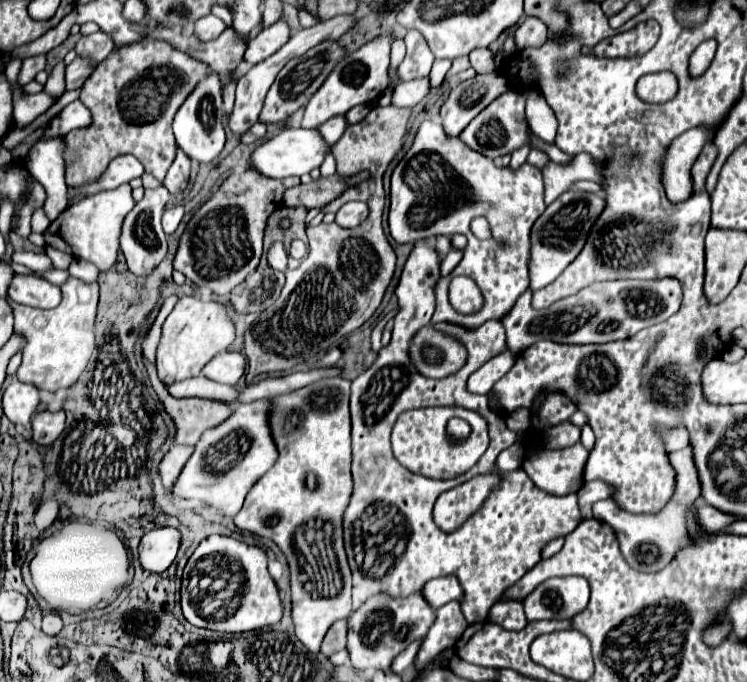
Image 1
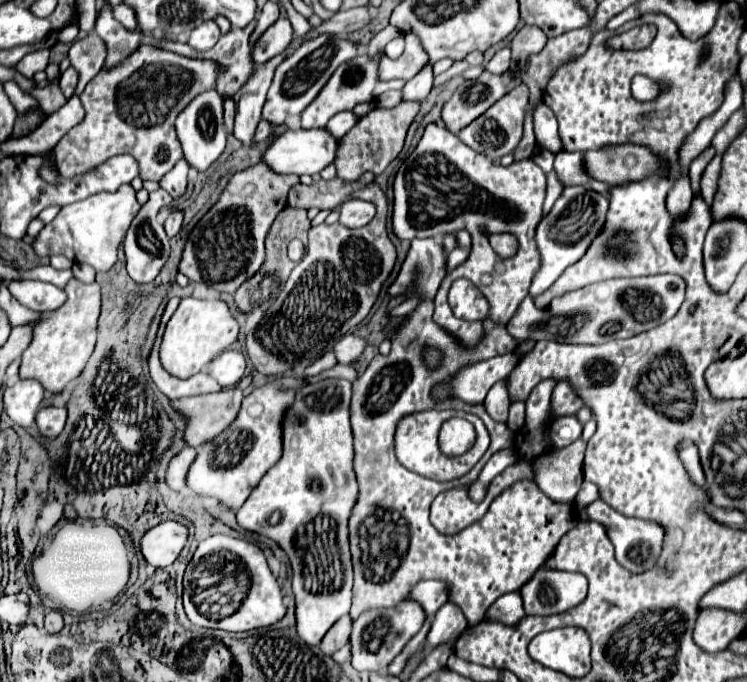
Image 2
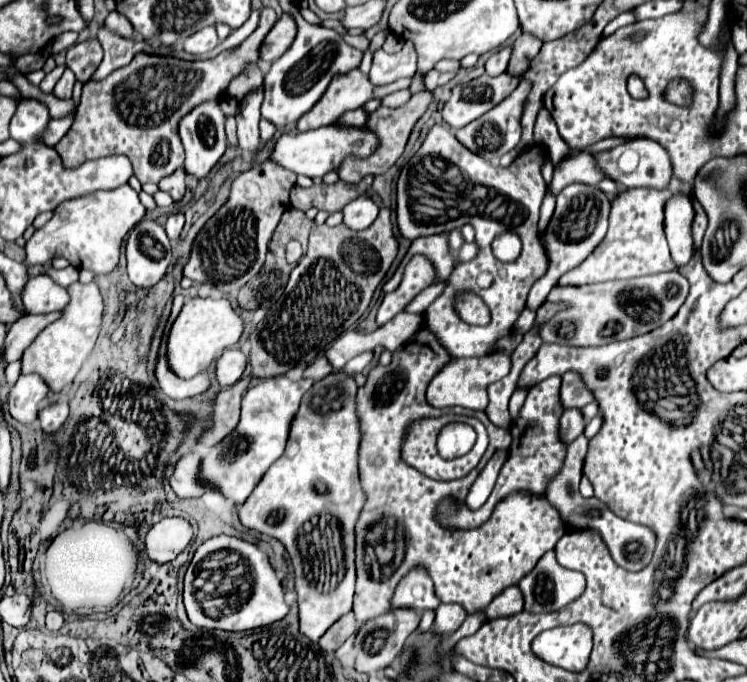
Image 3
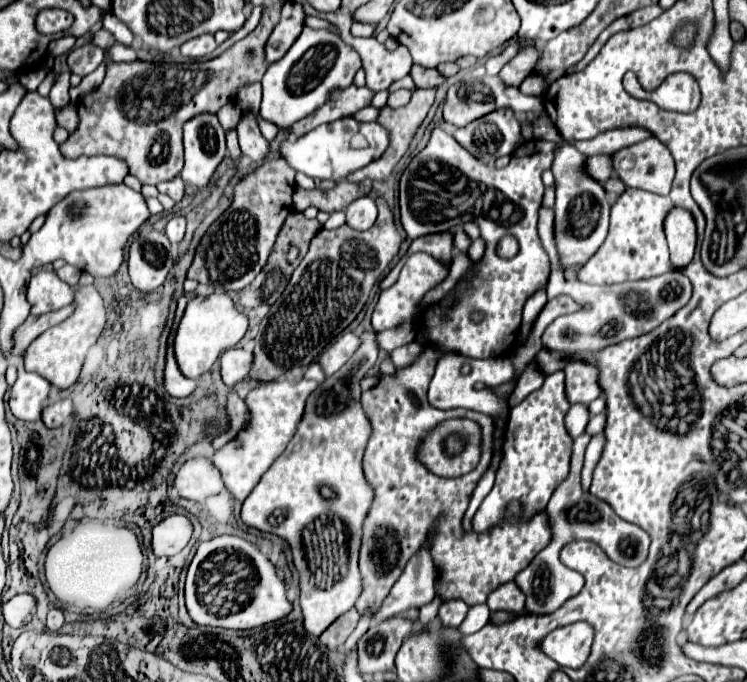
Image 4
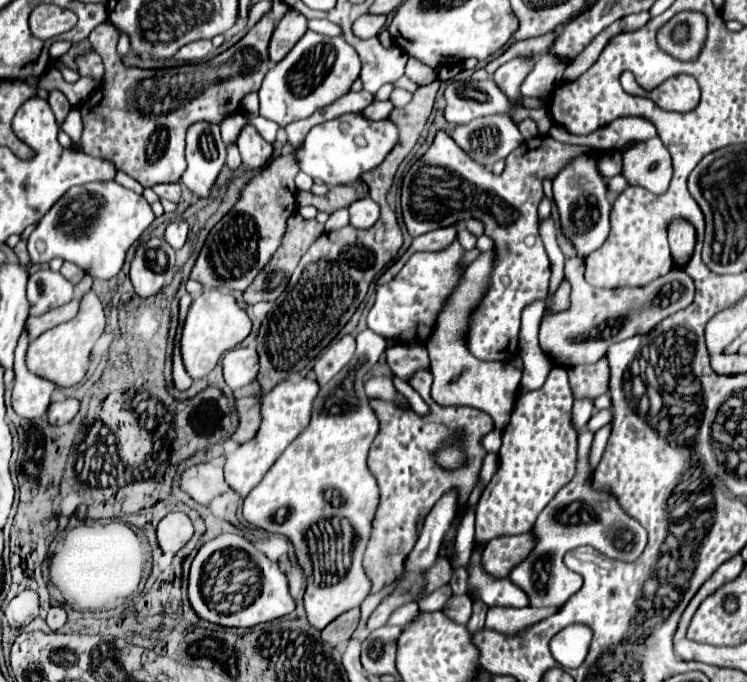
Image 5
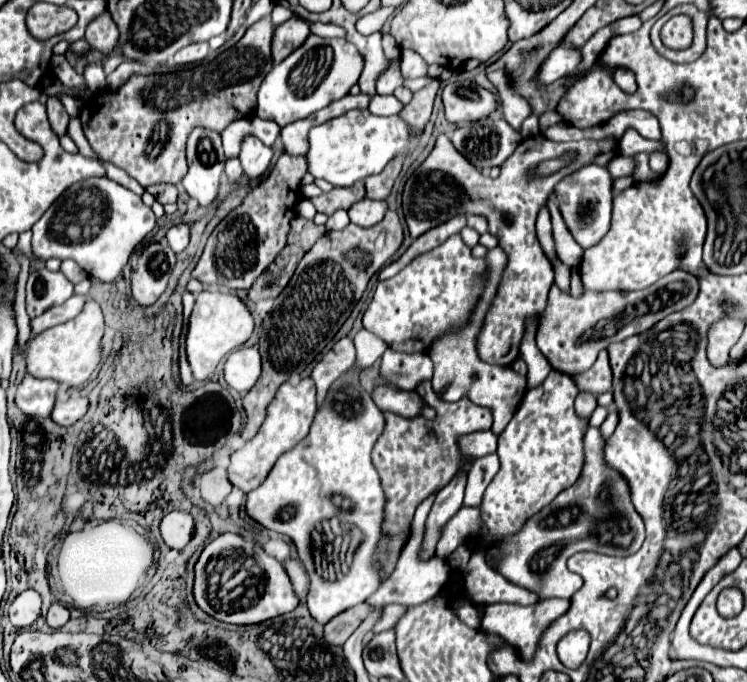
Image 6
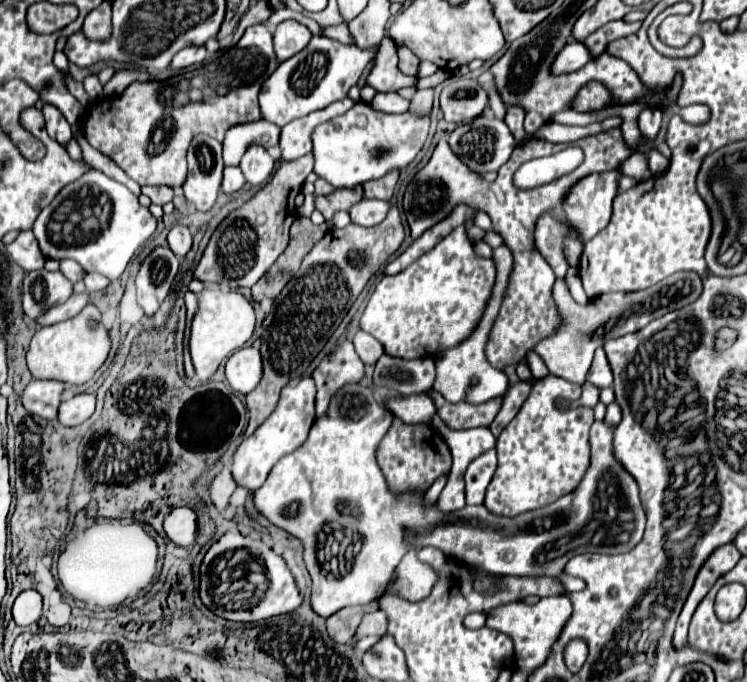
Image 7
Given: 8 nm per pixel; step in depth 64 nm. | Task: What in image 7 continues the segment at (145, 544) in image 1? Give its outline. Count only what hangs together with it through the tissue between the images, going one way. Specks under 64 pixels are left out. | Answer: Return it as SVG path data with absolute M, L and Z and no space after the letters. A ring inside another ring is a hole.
M188 506L174 508L164 520L168 538L174 540L178 546L190 546L196 540L196 528L196 510Z

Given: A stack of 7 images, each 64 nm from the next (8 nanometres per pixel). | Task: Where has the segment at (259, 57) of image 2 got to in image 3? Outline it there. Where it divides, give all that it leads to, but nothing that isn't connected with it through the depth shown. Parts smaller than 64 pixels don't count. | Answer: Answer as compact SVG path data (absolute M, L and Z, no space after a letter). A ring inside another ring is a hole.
M282 14L280 20L274 24L274 28L268 32L264 38L264 44L260 46L260 54L264 62L274 62L278 60L290 46L292 40L296 38L296 20L290 14Z

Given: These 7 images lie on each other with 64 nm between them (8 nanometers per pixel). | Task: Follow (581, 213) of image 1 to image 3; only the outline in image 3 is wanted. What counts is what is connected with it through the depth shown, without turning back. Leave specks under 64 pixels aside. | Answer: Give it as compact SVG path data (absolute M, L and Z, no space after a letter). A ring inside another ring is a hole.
M570 184L566 186L558 196L556 196L556 210L554 216L548 224L548 232L542 238L544 248L548 252L548 272L544 278L540 278L530 294L528 294L528 302L526 308L536 312L544 302L546 296L550 292L550 288L560 280L562 274L566 274L568 270L580 266L594 250L596 246L604 240L606 230L608 230L608 214L610 214L610 202L604 196L604 192L598 186L588 186L588 184Z

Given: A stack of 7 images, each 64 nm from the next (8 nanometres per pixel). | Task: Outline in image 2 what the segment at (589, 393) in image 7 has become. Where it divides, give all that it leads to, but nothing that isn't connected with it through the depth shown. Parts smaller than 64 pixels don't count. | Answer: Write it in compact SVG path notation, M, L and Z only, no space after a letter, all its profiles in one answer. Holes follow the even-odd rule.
M562 416L552 422L550 438L552 438L554 448L562 448L562 446L572 444L574 440L580 438L580 434L582 434L582 424L578 422L576 416Z

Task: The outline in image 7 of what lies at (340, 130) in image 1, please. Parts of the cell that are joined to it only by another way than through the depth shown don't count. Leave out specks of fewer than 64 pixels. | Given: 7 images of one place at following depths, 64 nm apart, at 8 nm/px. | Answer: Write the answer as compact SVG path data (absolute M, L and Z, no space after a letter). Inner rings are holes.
M378 92L372 100L372 108L380 112L406 112L410 108L410 100L404 100L398 92Z

